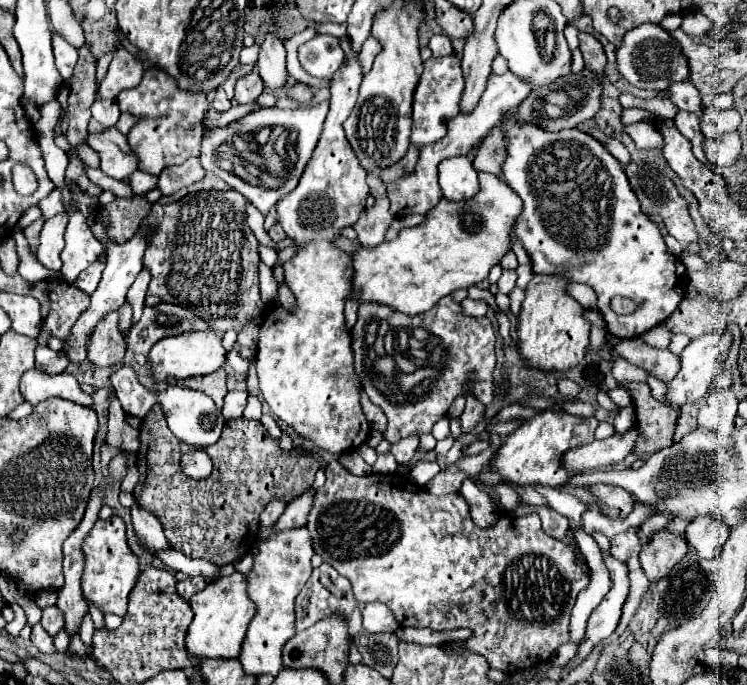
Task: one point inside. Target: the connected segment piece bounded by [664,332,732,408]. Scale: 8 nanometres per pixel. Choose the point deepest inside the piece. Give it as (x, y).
(703, 358)

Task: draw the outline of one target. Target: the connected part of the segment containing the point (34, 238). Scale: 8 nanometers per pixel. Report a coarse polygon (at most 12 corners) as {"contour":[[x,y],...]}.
{"contour":[[36,220],[24,230],[32,250],[38,246],[44,220]]}

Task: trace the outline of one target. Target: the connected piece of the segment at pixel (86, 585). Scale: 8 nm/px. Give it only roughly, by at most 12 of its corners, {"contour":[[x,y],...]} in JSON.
{"contour":[[120,516],[82,542],[82,592],[102,612],[126,614],[140,576]]}

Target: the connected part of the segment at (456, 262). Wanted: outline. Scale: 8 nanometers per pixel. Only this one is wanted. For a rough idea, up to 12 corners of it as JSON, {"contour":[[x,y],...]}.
{"contour":[[478,172],[420,226],[352,254],[348,298],[412,316],[488,278],[522,200]]}

